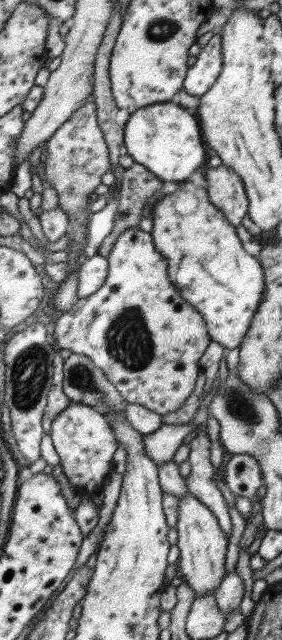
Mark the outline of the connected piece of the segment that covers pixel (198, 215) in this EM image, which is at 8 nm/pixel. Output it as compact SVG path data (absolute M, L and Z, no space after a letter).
M189 179L177 183L173 193L154 205L152 237L155 248L167 261L167 272L178 293L204 318L211 342L220 343L226 350L240 347L259 308L265 290L264 270L259 259L244 250L243 243L225 215L208 199L207 187L196 187Z

